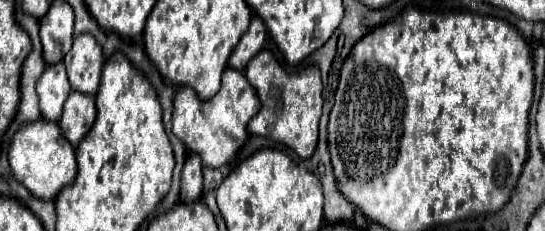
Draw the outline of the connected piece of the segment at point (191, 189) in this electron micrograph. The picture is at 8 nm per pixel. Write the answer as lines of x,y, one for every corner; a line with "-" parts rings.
190,154
186,158
184,170
182,170
182,188
180,188
180,200
184,204
190,204
198,200
202,194
202,160
196,154

